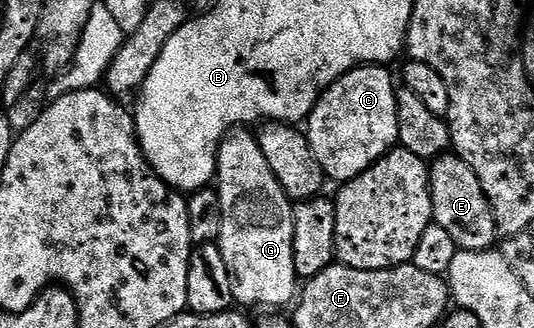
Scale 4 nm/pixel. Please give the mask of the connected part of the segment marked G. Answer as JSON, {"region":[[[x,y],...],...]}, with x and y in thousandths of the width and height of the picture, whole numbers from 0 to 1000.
{"region":[[[442,387],[410,439],[410,470],[401,524],[406,530],[406,585],[414,619],[414,716],[406,738],[421,814],[429,814],[429,851],[446,927],[494,930],[494,945],[522,948],[528,930],[543,933],[556,905],[556,848],[549,802],[549,655],[552,625],[534,595],[519,534],[496,488],[483,415],[468,390]]]}

